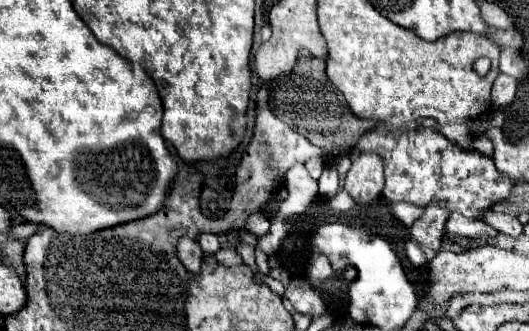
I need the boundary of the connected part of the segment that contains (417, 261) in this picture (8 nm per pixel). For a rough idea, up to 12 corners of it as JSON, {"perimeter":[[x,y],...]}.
{"perimeter":[[416,241],[406,243],[406,253],[416,267],[428,261]]}

